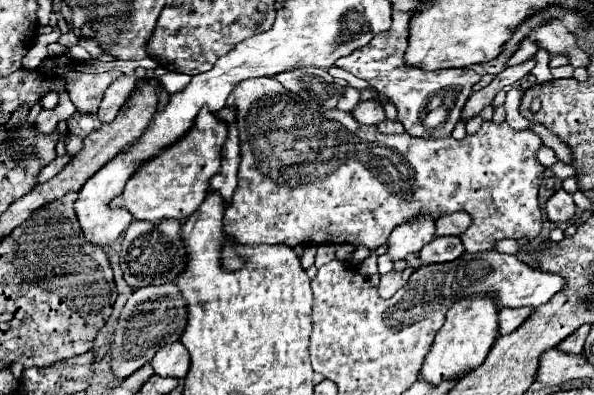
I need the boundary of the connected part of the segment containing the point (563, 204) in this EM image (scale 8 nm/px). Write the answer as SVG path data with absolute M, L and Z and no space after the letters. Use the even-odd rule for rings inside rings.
M558 189L546 203L546 215L552 223L568 223L576 217L576 205L572 195L564 189Z

